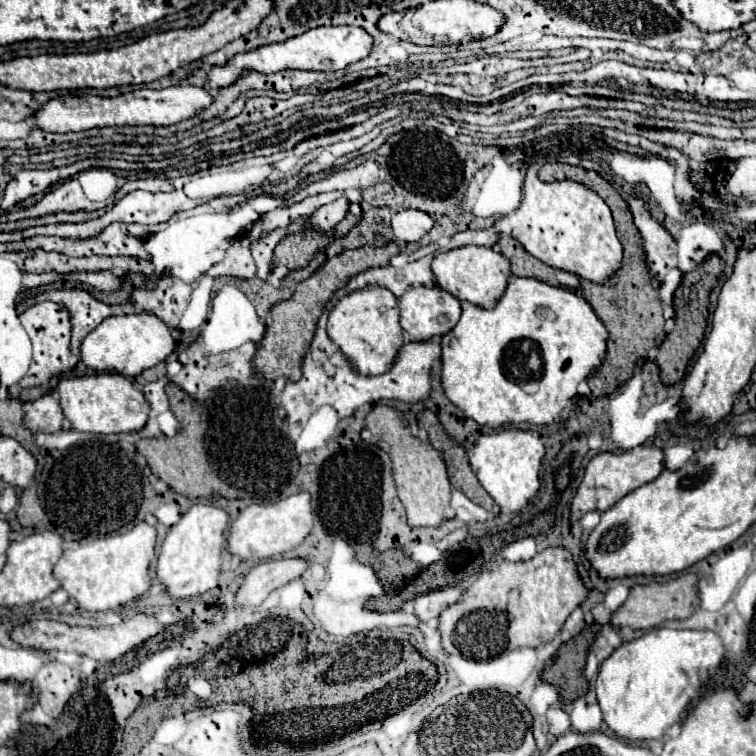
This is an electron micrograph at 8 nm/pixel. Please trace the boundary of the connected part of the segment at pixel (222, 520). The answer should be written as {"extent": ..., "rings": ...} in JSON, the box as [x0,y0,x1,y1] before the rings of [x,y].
{"extent":[158,503,230,597],"rings":[[[194,503],[182,519],[168,531],[158,555],[158,581],[166,585],[172,597],[200,595],[218,585],[222,567],[222,549],[226,543],[226,527],[230,515],[214,503]]]}

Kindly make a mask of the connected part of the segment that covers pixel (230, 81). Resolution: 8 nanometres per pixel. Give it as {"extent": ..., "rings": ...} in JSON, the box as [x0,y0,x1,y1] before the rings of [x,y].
{"extent":[208,27,372,89],"rings":[[[316,27],[308,29],[308,33],[290,37],[282,43],[268,43],[260,45],[252,51],[236,53],[224,65],[212,65],[208,73],[208,87],[220,89],[234,85],[244,73],[258,71],[258,73],[278,73],[282,69],[302,69],[302,71],[336,71],[344,69],[350,63],[364,59],[372,49],[370,35],[360,27]]]}

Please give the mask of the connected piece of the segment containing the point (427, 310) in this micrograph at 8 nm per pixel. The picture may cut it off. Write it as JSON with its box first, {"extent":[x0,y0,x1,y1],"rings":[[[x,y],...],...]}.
{"extent":[400,285,460,341],"rings":[[[440,285],[412,287],[400,297],[400,325],[416,341],[448,333],[458,323],[458,319],[460,319],[460,301]]]}

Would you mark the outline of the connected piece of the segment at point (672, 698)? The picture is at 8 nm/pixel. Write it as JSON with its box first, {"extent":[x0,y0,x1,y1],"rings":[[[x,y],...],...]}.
{"extent":[596,627,724,739],"rings":[[[656,627],[634,641],[626,641],[600,665],[596,695],[608,727],[624,739],[660,739],[666,729],[680,721],[710,675],[718,669],[724,647],[714,631]]]}

